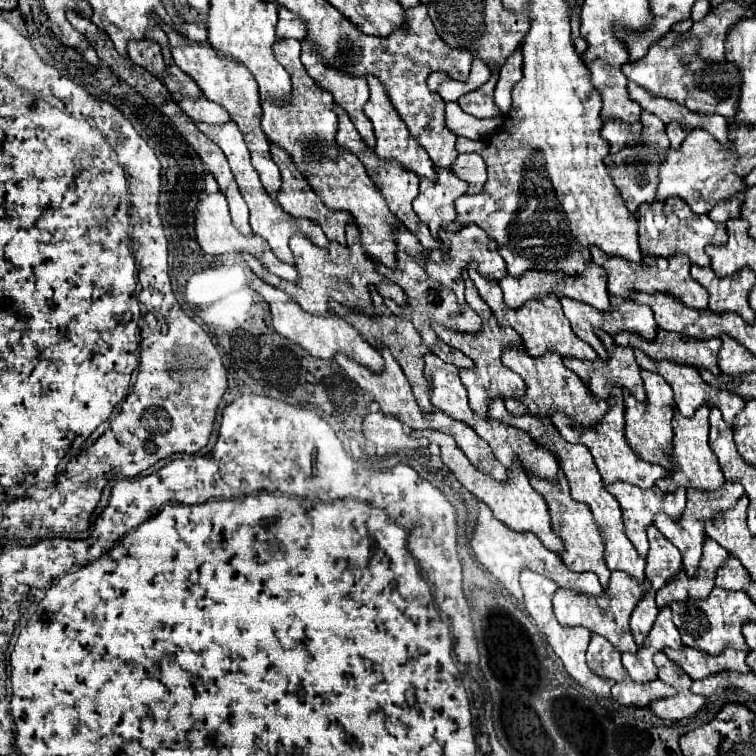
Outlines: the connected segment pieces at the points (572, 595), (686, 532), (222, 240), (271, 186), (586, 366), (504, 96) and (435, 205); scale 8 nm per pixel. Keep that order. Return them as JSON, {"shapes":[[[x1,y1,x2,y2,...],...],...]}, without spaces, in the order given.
{"shapes":[[[612,571,612,577,610,577,610,583,608,587,604,589,604,593,600,597,592,597,592,595,584,595,584,593,578,593,574,589,566,589,566,587,560,587,554,597,552,597,552,603,554,603,554,613,558,617,558,621,562,625,584,625,586,629,590,629,592,633,598,633,602,637,606,637,620,653,624,651,630,651,634,653,636,649,636,643,634,643,634,637,630,633,630,615,632,615,632,609,636,607,636,603,640,601,640,597,644,595,644,591,648,591,648,583,638,583,634,577,630,577,628,573,620,573,620,571]],[[726,481,726,485,722,485,716,491,702,491,702,489,686,489,686,509,678,519,672,519,664,513,658,513,654,517,654,525,660,529,660,533,674,543,680,553,682,553,682,561,686,567,688,575,696,575,696,567,700,563,702,557,702,545,704,545,704,521,708,521,712,515,720,513,720,511,728,511,732,505,736,505,736,501,740,499,740,495,744,493,744,487,740,483,732,483]],[[214,193,214,195,202,195,198,205,196,205,196,211,194,211,194,217,196,217,196,239,202,247,204,253,208,255,222,255,222,253,232,253,232,251,248,251,250,255,254,255,270,273,282,277,282,279,288,279,288,281,296,281,296,269,294,265,288,265,284,261,280,261,278,257,274,257,270,245,256,233,250,233,250,235,242,235,230,221,230,213,228,213,228,201,222,193]],[[162,23,162,27,170,39,170,51,172,51,174,63,196,81,196,85,206,93,210,101,220,103,230,113,232,121,236,121,236,125,244,135,244,141,252,157,252,165,258,171,264,189,270,193,272,199,276,199,276,189,280,189,280,171,270,157,270,141,268,137,264,137,264,131,260,127,260,95,258,95,256,79,244,65,240,65,232,57,220,55,216,49,212,49,210,43,192,43,188,41,188,37,180,35,174,27,166,23]],[[596,329,596,335,598,339,602,341,602,345,606,347,606,353,608,353,608,361,584,361,584,359,574,359,574,357,562,357,564,359,564,365,574,371,586,385,588,389,596,395,596,399,608,399,610,391,612,391,612,385,616,387,626,387,632,391,632,395,638,399,638,401,644,401,646,399,646,393,644,393,644,385,642,385,642,379,640,379,640,367,634,359,634,349,632,347,622,347,622,345,616,345,614,339,606,333,606,331,598,331]],[[518,47,504,63,504,67,500,67,500,73,498,73,498,83,496,83,496,91,494,91,494,99,496,99,496,105,500,107,502,113,506,113,512,105,512,99,510,99,510,93,512,93,512,87,516,81,520,81,522,77,522,49]],[[436,167,438,179,431,182,421,178,419,183,419,194,414,201,416,215,428,225,434,239,438,239,438,229,444,221,456,219,454,201,466,193,464,181,454,177,450,169]]]}

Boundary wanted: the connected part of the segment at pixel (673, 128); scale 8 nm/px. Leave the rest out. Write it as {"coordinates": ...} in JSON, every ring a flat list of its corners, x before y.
{"coordinates":[[672,121,670,125,666,125,666,133,668,133,668,137,670,137,672,149,680,149,682,141,684,141,686,135,688,135,688,133,680,127,680,123,676,123,676,121]]}

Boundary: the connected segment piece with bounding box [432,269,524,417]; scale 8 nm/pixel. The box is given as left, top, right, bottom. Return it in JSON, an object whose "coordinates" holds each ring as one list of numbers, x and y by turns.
{"coordinates":[[462,269,462,279,466,285,466,301,470,303,470,307,482,317,482,329,478,333,460,333,460,331,452,331,440,323,432,323,432,329,436,331,436,335,450,347,462,351,466,357,470,357,474,361,472,369,458,369,460,371,460,381,468,391,468,399,470,399,470,407,480,415,486,417,488,415,488,401,492,397,522,397,524,395,524,381,512,373,510,369,506,369,500,361,500,353,504,349,504,345,518,345,522,341,522,337,512,329,512,327,502,327,498,325,492,309,482,301,482,297,478,295,478,289,474,287,472,279,468,277,468,271]]}

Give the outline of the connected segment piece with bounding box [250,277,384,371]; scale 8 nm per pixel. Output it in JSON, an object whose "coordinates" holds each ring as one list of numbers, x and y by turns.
{"coordinates":[[254,277,254,281,250,283,252,289,256,289,270,305,270,313,272,313,272,323,274,323,274,329,278,329,278,333,282,333,284,337,288,337,290,341,298,343,300,347,304,347,310,355,318,357,318,359,324,359,324,361,330,361,334,359,336,353,346,353,350,355,354,361,366,365,370,371,380,371,384,367,382,363,382,355,368,343,362,339,362,335,358,333,358,329,354,329,350,323,346,323,344,319,340,319,334,311,330,311,328,317,320,317,320,315,312,315,312,313,306,313,294,299,290,299,284,291,264,283,262,279]]}

